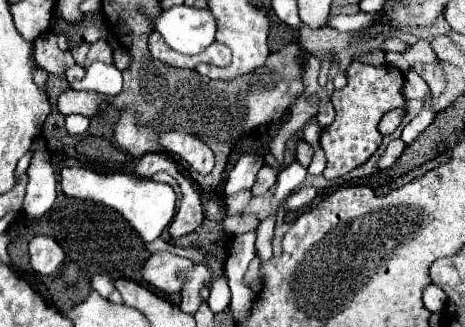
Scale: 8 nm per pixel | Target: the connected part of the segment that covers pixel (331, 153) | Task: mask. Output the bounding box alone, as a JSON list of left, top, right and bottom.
[321,62,407,180]

